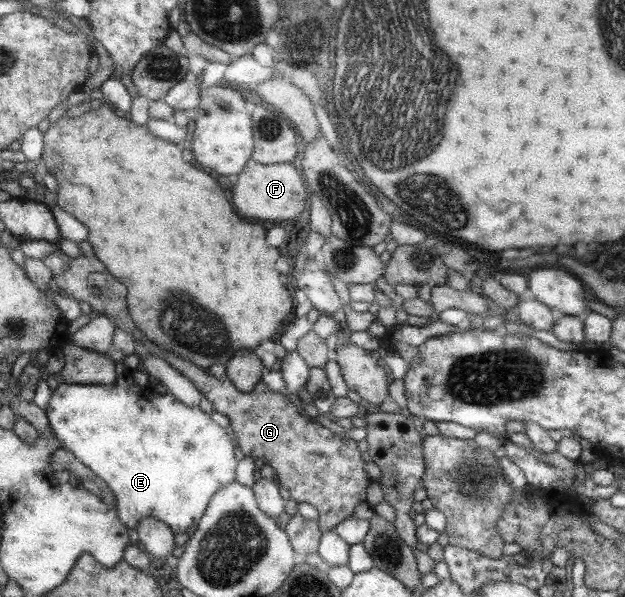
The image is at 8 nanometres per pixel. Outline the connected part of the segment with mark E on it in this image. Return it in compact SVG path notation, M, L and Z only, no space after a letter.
M118 362L116 372L115 384L69 384L65 381L55 386L47 410L52 428L63 448L73 452L107 483L114 493L120 520L130 532L134 533L141 520L149 516L165 521L176 534L186 533L189 526L200 524L213 496L236 481L237 462L235 448L229 442L230 434L199 407L189 407L169 392L159 394L151 385L135 384L135 370L122 362Z

